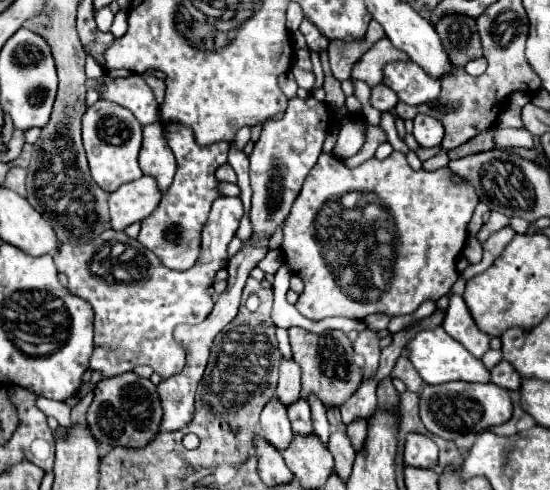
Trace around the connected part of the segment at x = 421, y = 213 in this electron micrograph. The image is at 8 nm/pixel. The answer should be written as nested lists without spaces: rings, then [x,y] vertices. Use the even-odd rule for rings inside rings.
[[[392,152],[386,160],[370,158],[356,168],[346,168],[342,160],[332,154],[320,154],[282,228],[282,256],[290,270],[304,282],[304,292],[296,302],[298,312],[310,320],[324,320],[330,316],[364,320],[368,314],[376,312],[402,316],[412,314],[428,298],[438,300],[440,296],[448,294],[452,284],[458,280],[456,260],[466,244],[466,226],[476,204],[480,202],[474,186],[468,180],[454,184],[452,178],[456,176],[458,174],[446,166],[436,172],[412,170],[402,152]],[[350,192],[366,192],[372,196],[366,196],[366,204],[380,204],[380,226],[374,226],[374,222],[354,226],[360,220],[358,206],[364,206],[364,198],[360,198],[360,202],[358,198],[342,198]],[[348,202],[354,204],[356,210],[348,210],[344,206]]]

